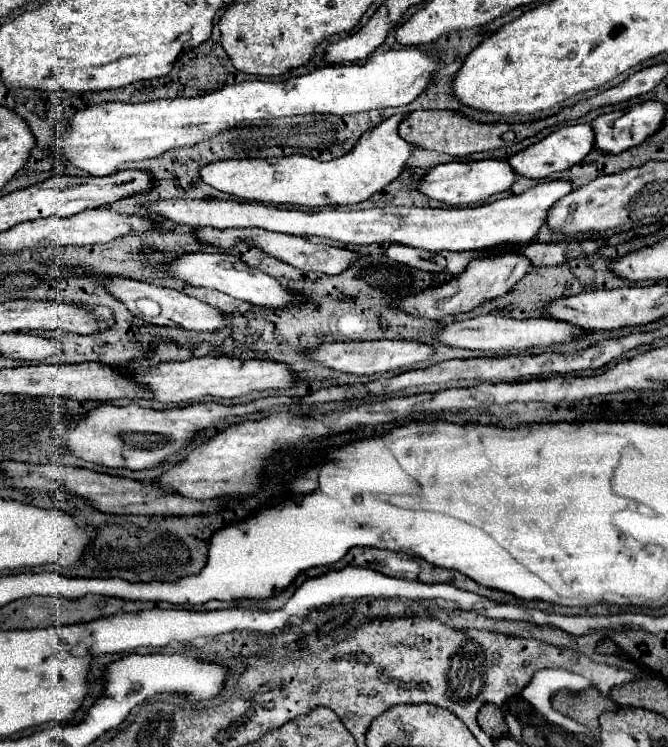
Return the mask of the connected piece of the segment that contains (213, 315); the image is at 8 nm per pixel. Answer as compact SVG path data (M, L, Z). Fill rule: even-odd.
M114 277L108 283L108 291L116 295L136 317L140 317L146 323L152 325L164 325L164 327L182 327L182 329L192 329L192 331L220 331L226 327L228 319L224 319L224 313L218 311L216 307L188 297L180 291L166 289L166 287L154 287L150 283L140 283L128 277Z

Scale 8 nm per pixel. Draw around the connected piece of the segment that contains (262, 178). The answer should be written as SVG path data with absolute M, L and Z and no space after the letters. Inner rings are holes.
M394 115L368 131L356 147L340 159L322 163L306 155L272 157L272 159L224 159L208 163L200 169L200 179L210 187L244 201L258 203L294 203L306 207L324 205L354 205L368 199L372 193L382 191L396 179L412 153L412 145L398 135L398 123L404 115Z

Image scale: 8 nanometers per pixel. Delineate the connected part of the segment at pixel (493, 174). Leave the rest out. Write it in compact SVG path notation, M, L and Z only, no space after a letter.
M486 159L486 161L470 161L470 163L444 163L432 167L420 181L418 181L418 191L424 193L430 199L442 201L450 207L464 207L464 205L474 205L480 201L486 201L494 193L506 191L512 183L516 181L514 171L510 165L502 159Z

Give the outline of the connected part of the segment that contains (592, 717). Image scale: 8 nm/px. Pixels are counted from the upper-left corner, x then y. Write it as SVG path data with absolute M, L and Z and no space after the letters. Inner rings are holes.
M594 687L582 691L582 693L570 693L570 691L558 691L552 697L552 707L556 711L560 711L562 715L572 717L576 723L598 731L598 717L604 711L612 711L616 709L616 703L610 697L600 695L600 691L596 691Z

